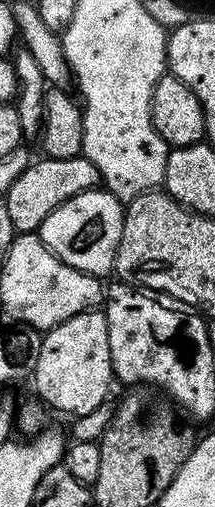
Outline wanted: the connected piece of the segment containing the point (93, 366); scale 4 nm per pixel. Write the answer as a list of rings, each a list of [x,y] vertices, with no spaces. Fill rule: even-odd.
[[[103,310],[73,314],[57,326],[42,333],[41,354],[33,369],[34,395],[48,409],[68,412],[71,418],[87,416],[108,399],[107,391],[113,385],[111,355],[109,354],[109,322]]]

